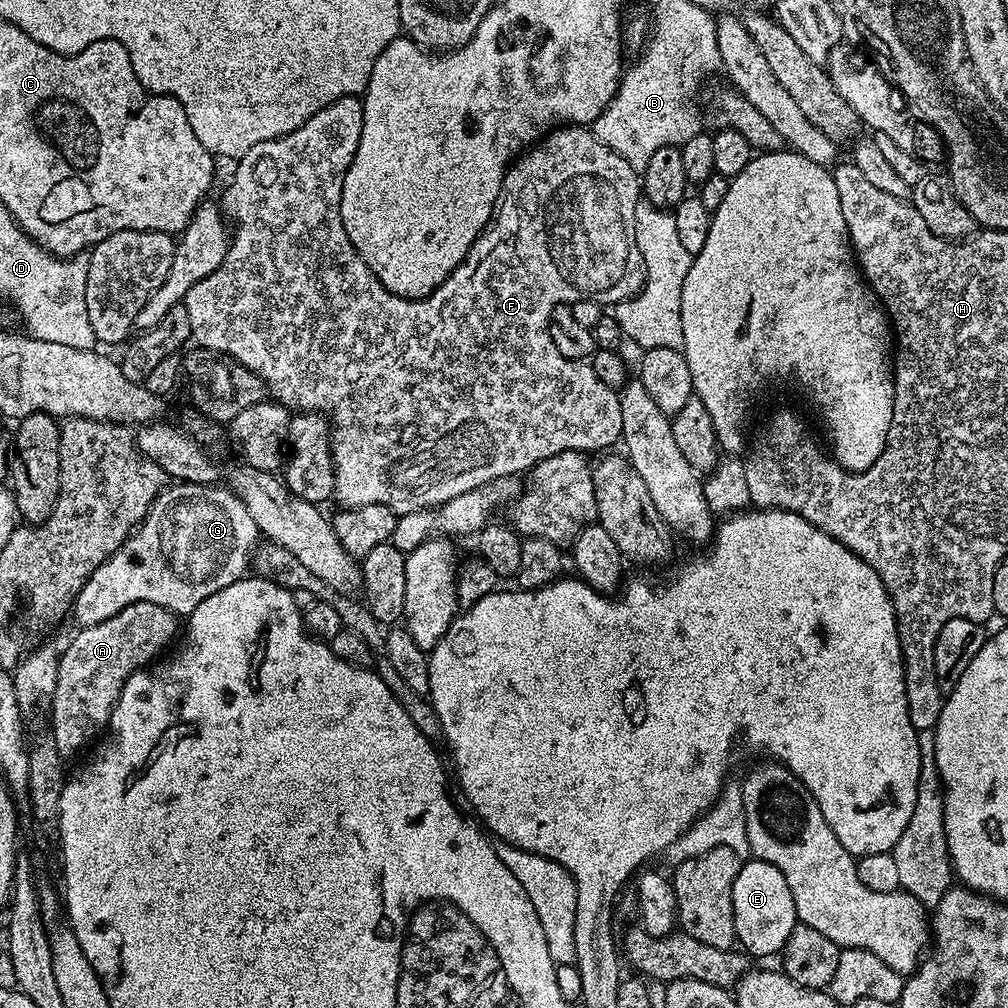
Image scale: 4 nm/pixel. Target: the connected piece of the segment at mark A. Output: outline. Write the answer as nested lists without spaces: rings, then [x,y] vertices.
[[[138,602],[126,606],[114,614],[114,618],[106,618],[106,622],[77,631],[68,649],[59,653],[58,682],[50,697],[50,734],[61,757],[68,758],[71,752],[78,751],[83,744],[90,743],[107,729],[112,708],[118,702],[118,694],[126,678],[139,668],[151,665],[159,657],[156,655],[171,642],[176,623],[176,613],[154,602]]]

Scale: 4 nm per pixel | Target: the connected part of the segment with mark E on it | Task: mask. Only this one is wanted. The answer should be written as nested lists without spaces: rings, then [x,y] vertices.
[[[755,858],[741,863],[738,878],[734,878],[734,926],[739,947],[749,950],[755,944],[773,944],[776,950],[783,949],[797,922],[794,894],[790,894],[782,870]]]

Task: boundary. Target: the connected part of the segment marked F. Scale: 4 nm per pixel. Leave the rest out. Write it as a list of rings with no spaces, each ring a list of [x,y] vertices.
[[[343,96],[335,100],[330,106],[318,110],[305,124],[298,126],[298,130],[294,130],[290,134],[279,136],[273,140],[258,142],[254,146],[250,146],[250,150],[246,150],[246,154],[235,161],[236,173],[233,174],[232,181],[229,182],[228,189],[224,192],[224,204],[222,203],[222,211],[225,217],[227,217],[229,221],[236,220],[236,228],[234,224],[234,231],[230,236],[228,253],[222,262],[222,266],[218,266],[218,270],[214,270],[214,274],[202,278],[200,282],[184,295],[182,301],[186,306],[186,314],[190,314],[192,340],[195,341],[199,347],[209,348],[215,352],[225,352],[228,356],[235,358],[242,366],[246,366],[252,372],[257,372],[264,380],[267,395],[271,397],[275,403],[283,404],[285,408],[295,410],[297,413],[319,412],[331,421],[334,427],[330,432],[330,447],[332,449],[332,463],[336,469],[334,500],[340,503],[337,505],[339,505],[341,509],[381,504],[397,514],[420,512],[423,508],[437,508],[439,504],[450,502],[450,498],[458,498],[458,494],[466,494],[475,488],[491,485],[493,482],[496,482],[491,480],[496,480],[499,476],[516,476],[519,472],[521,472],[521,474],[527,473],[538,462],[542,462],[546,458],[550,458],[559,452],[593,454],[592,452],[597,451],[596,453],[599,453],[601,450],[611,449],[608,448],[611,444],[619,445],[622,440],[622,406],[620,405],[619,391],[610,386],[606,386],[606,382],[602,382],[602,378],[598,378],[598,374],[594,374],[591,363],[582,360],[568,360],[562,354],[558,354],[558,346],[554,346],[554,338],[550,338],[550,314],[554,310],[554,306],[558,306],[559,304],[571,305],[576,300],[593,300],[602,306],[608,306],[608,304],[609,306],[615,306],[619,304],[620,301],[640,293],[640,287],[644,284],[644,259],[638,250],[636,235],[634,234],[636,206],[641,203],[642,200],[642,180],[638,172],[630,166],[629,162],[626,162],[624,158],[620,157],[618,153],[612,150],[610,146],[604,145],[587,127],[560,126],[555,130],[549,131],[547,136],[543,137],[535,146],[529,147],[527,151],[509,167],[508,171],[504,173],[504,190],[500,193],[494,219],[491,225],[484,229],[483,234],[472,243],[472,248],[468,251],[468,256],[448,275],[446,282],[442,282],[442,286],[438,286],[431,294],[425,296],[422,300],[407,300],[401,296],[395,296],[390,290],[386,290],[386,286],[382,286],[382,282],[378,282],[378,278],[374,278],[370,266],[366,266],[366,262],[362,262],[362,258],[354,250],[350,238],[346,238],[346,230],[342,226],[342,214],[340,213],[342,178],[346,178],[346,170],[350,170],[350,162],[358,150],[358,138],[362,138],[363,121],[363,99],[361,99],[360,96]]]

